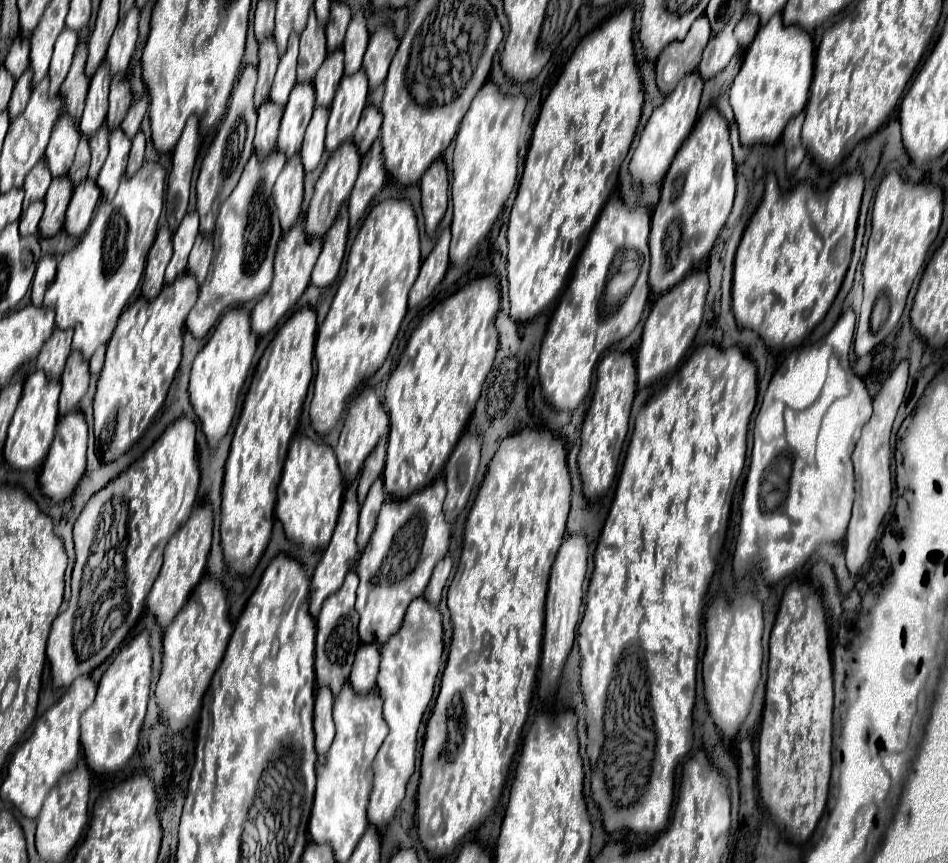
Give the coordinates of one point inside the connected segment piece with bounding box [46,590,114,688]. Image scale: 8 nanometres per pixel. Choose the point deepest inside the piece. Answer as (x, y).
(66, 667)

